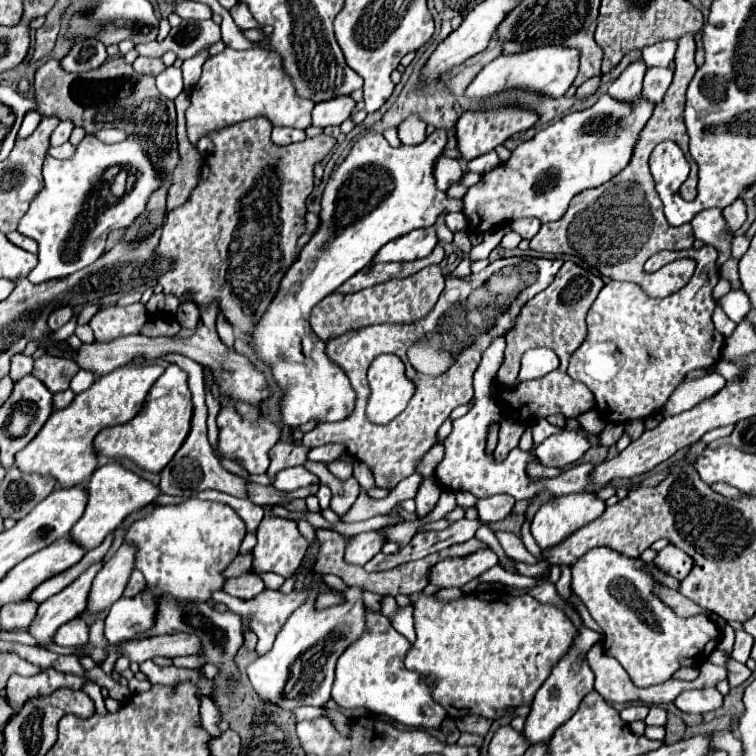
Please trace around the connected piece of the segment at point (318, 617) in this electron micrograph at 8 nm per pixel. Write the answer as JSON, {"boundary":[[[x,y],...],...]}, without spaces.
{"boundary":[[[349,587],[345,591],[345,605],[323,611],[313,609],[313,597],[315,593],[311,591],[307,605],[301,605],[289,617],[279,631],[273,649],[247,667],[247,677],[265,703],[275,703],[283,709],[295,709],[301,705],[323,707],[329,701],[337,657],[361,635],[361,629],[365,629],[361,587]]]}

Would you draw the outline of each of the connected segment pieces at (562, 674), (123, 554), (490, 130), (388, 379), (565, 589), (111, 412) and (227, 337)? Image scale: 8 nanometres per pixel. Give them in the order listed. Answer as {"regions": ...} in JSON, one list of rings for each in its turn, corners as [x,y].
{"regions":[[[[587,627],[579,629],[579,635],[575,637],[573,649],[567,653],[567,657],[563,661],[559,661],[553,667],[553,673],[539,687],[539,691],[535,695],[535,701],[531,705],[531,713],[527,715],[527,721],[525,721],[525,727],[523,727],[523,733],[521,733],[529,745],[545,743],[555,733],[555,729],[559,729],[565,721],[569,721],[569,717],[573,717],[581,699],[589,691],[593,691],[593,671],[589,669],[589,665],[585,661],[585,653],[599,639],[601,639],[601,635],[597,631],[587,629]]],[[[121,545],[119,551],[95,575],[93,585],[89,589],[87,611],[99,613],[103,609],[109,609],[123,595],[131,571],[133,571],[133,547]]],[[[495,109],[495,111],[467,111],[459,117],[457,125],[455,125],[455,137],[457,137],[457,149],[461,153],[461,157],[465,161],[471,161],[483,153],[493,151],[497,145],[505,143],[511,135],[527,131],[529,127],[533,127],[537,123],[537,115],[523,111],[523,109]]],[[[381,355],[367,371],[371,395],[367,401],[367,417],[377,425],[397,417],[415,393],[415,383],[407,379],[405,365],[397,355]]],[[[561,565],[561,579],[557,581],[557,591],[561,593],[563,599],[567,599],[567,602],[570,602],[570,595],[572,592],[571,589],[571,572],[570,566]]],[[[121,367],[109,375],[99,377],[87,391],[79,393],[73,403],[65,409],[51,413],[47,423],[41,427],[37,437],[15,455],[15,467],[21,473],[43,473],[57,481],[57,487],[83,485],[91,473],[97,469],[97,457],[93,457],[93,437],[105,429],[119,423],[131,421],[155,383],[163,373],[163,367]]],[[[221,313],[217,316],[216,328],[222,342],[229,349],[234,350],[234,328]]]]}

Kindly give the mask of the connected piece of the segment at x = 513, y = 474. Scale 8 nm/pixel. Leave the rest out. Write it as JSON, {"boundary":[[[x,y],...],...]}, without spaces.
{"boundary":[[[497,335],[491,339],[491,345],[483,353],[483,359],[475,371],[475,379],[473,379],[475,405],[473,405],[473,409],[465,417],[453,421],[453,431],[449,433],[449,437],[445,437],[441,441],[445,447],[445,455],[435,469],[437,483],[447,491],[469,491],[469,493],[477,491],[477,493],[473,493],[477,499],[493,497],[497,493],[507,493],[507,495],[513,495],[515,499],[525,499],[525,497],[535,497],[543,489],[551,491],[553,497],[561,497],[561,495],[569,495],[569,493],[583,493],[585,481],[589,481],[589,473],[593,471],[591,463],[575,465],[575,467],[563,471],[561,477],[541,477],[541,479],[533,481],[527,473],[527,465],[531,461],[539,461],[539,459],[531,451],[511,449],[503,461],[495,461],[495,455],[487,453],[487,425],[491,421],[499,421],[499,415],[501,415],[501,409],[495,399],[493,377],[503,361],[503,353],[505,353],[505,337]]]}

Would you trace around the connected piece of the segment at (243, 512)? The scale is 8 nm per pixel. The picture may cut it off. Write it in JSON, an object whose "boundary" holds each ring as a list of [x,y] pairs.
{"boundary":[[[205,489],[197,495],[199,499],[211,499],[211,501],[221,501],[221,503],[227,503],[231,505],[245,521],[247,525],[247,531],[249,533],[255,533],[261,519],[263,519],[263,507],[251,503],[249,499],[243,499],[243,497],[235,497],[235,495],[229,495],[229,493],[223,493],[223,491],[215,491],[215,489]]]}

